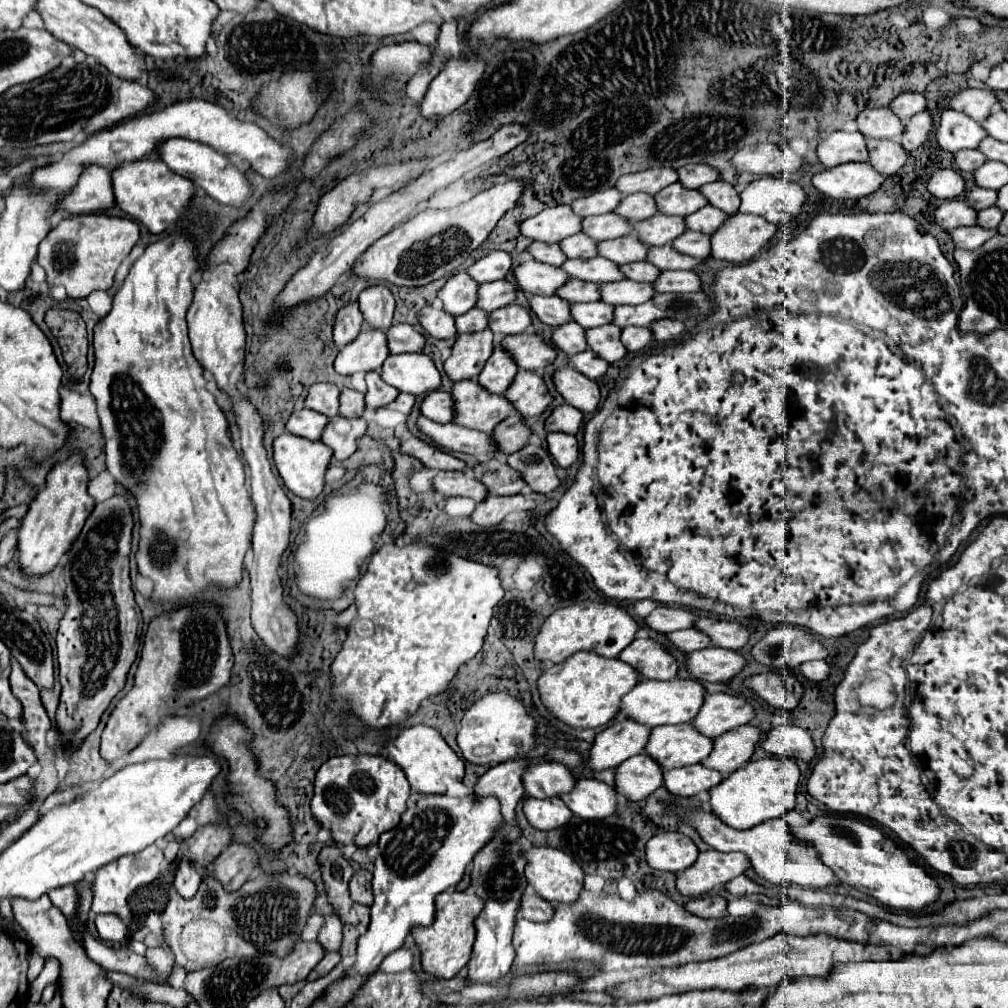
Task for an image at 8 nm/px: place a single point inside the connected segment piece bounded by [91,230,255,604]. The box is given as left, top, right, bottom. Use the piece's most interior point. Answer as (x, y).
(167, 441)

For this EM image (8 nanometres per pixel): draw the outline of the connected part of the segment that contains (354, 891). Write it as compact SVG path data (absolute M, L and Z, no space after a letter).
M359 870L351 882L349 882L349 894L355 902L363 904L363 906L371 906L373 904L373 890L371 890L371 872L367 870Z

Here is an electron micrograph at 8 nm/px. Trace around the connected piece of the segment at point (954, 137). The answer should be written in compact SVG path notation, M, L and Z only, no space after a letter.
M945 110L941 114L939 128L935 130L935 138L941 150L945 152L959 152L963 148L977 148L979 142L987 136L983 126L965 114L955 110Z

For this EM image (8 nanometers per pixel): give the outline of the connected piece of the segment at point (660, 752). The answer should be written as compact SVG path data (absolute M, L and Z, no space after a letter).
M691 724L659 726L651 730L645 752L663 768L683 768L701 762L711 754L713 740L693 730Z

